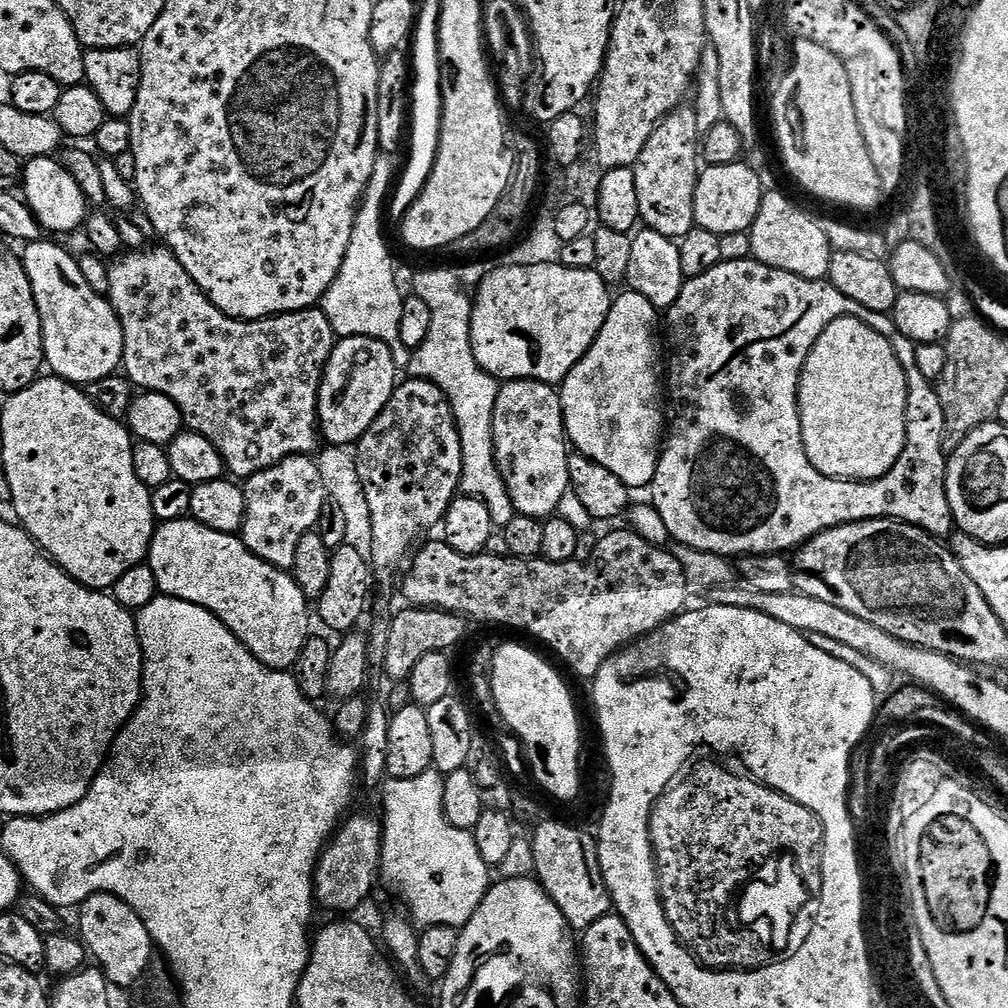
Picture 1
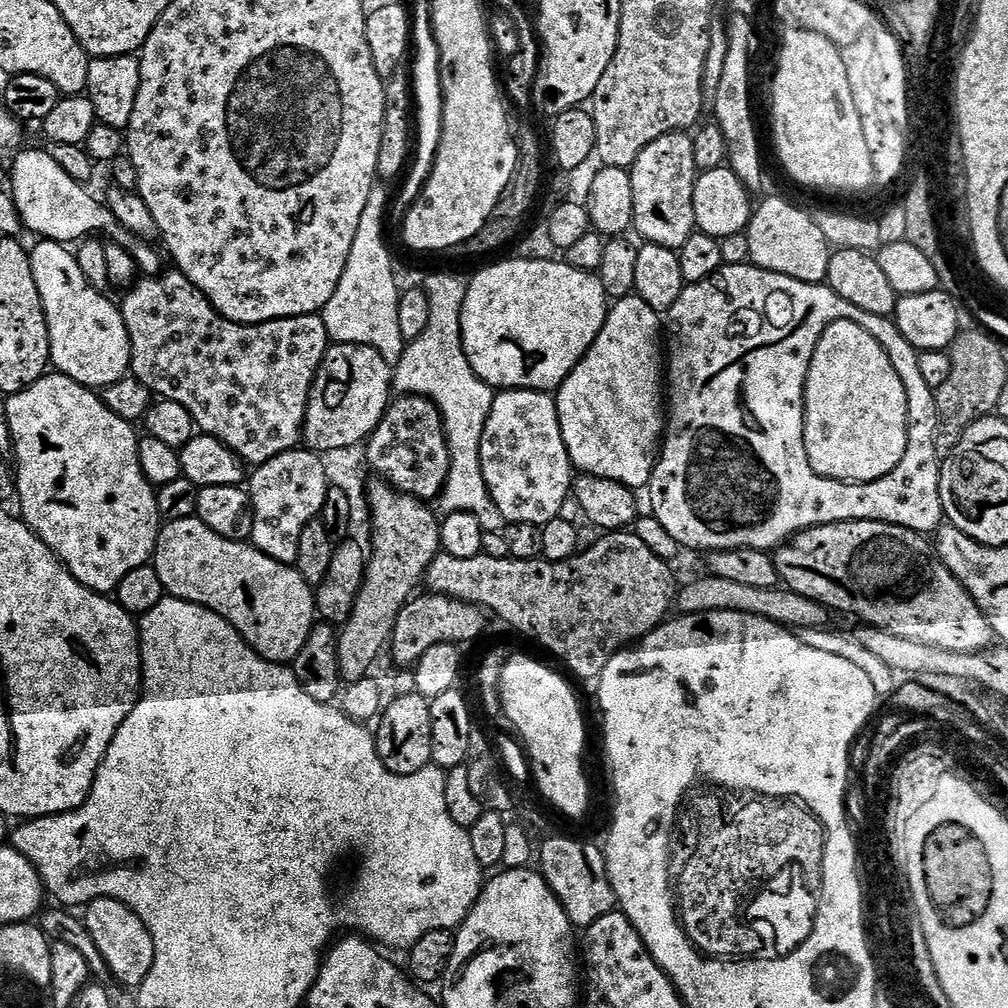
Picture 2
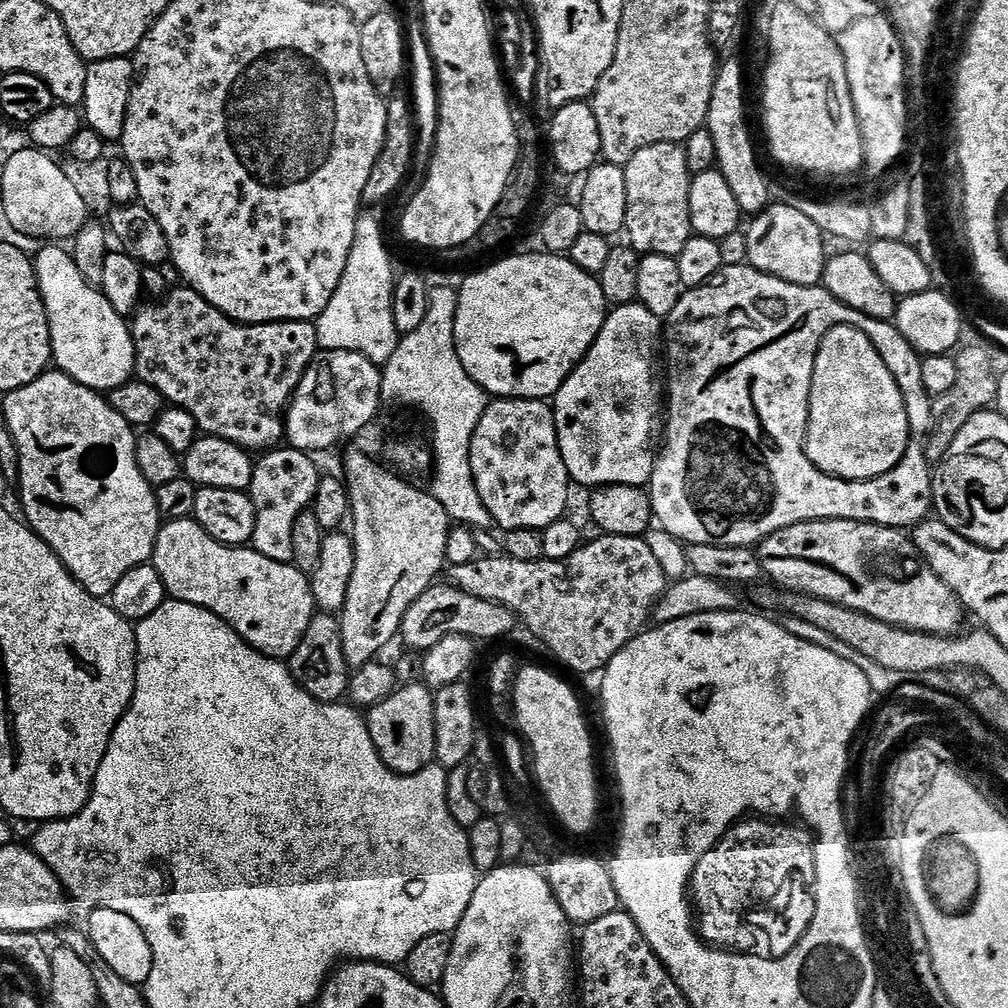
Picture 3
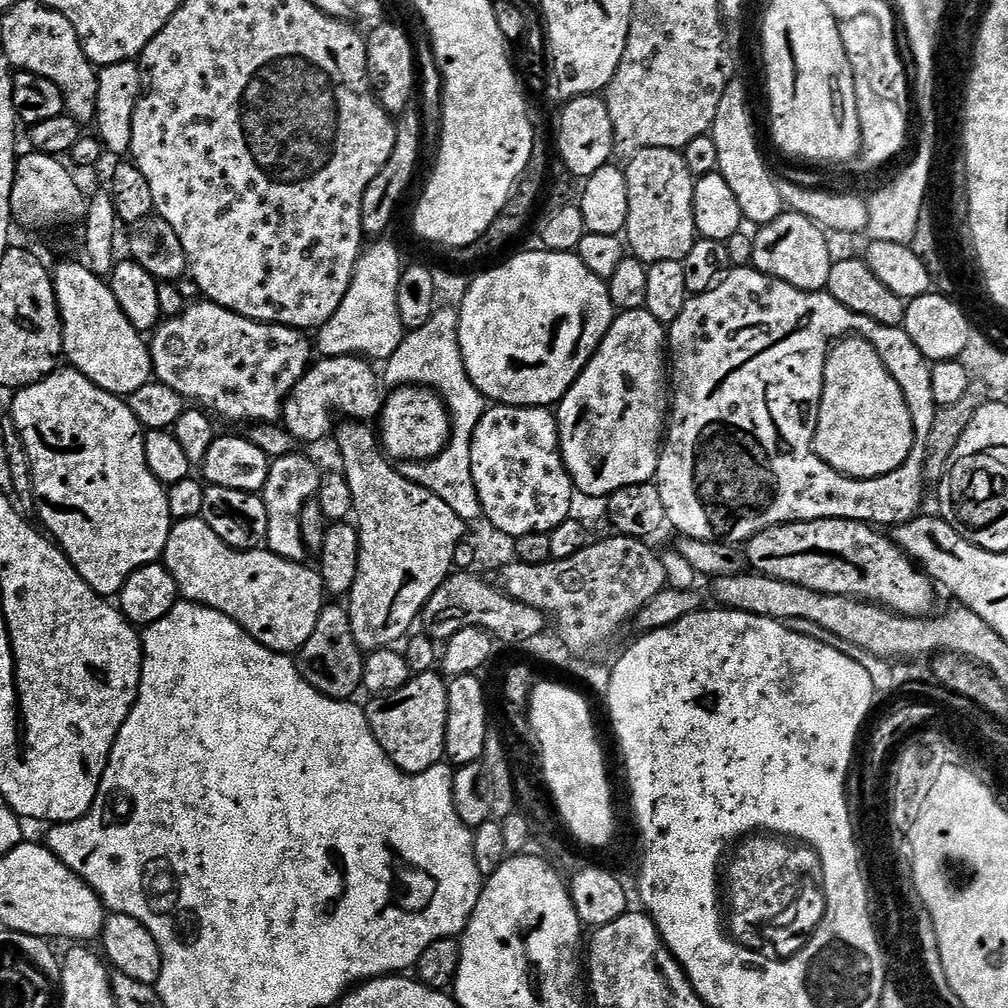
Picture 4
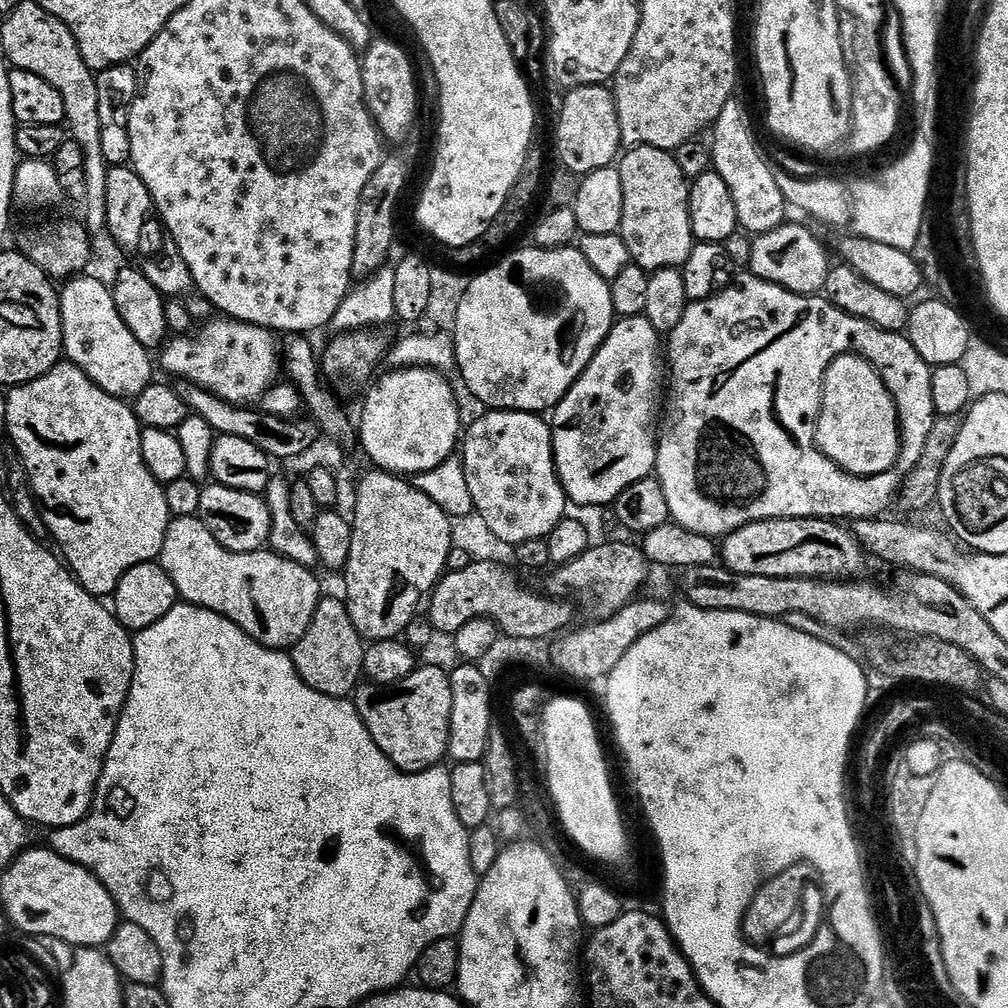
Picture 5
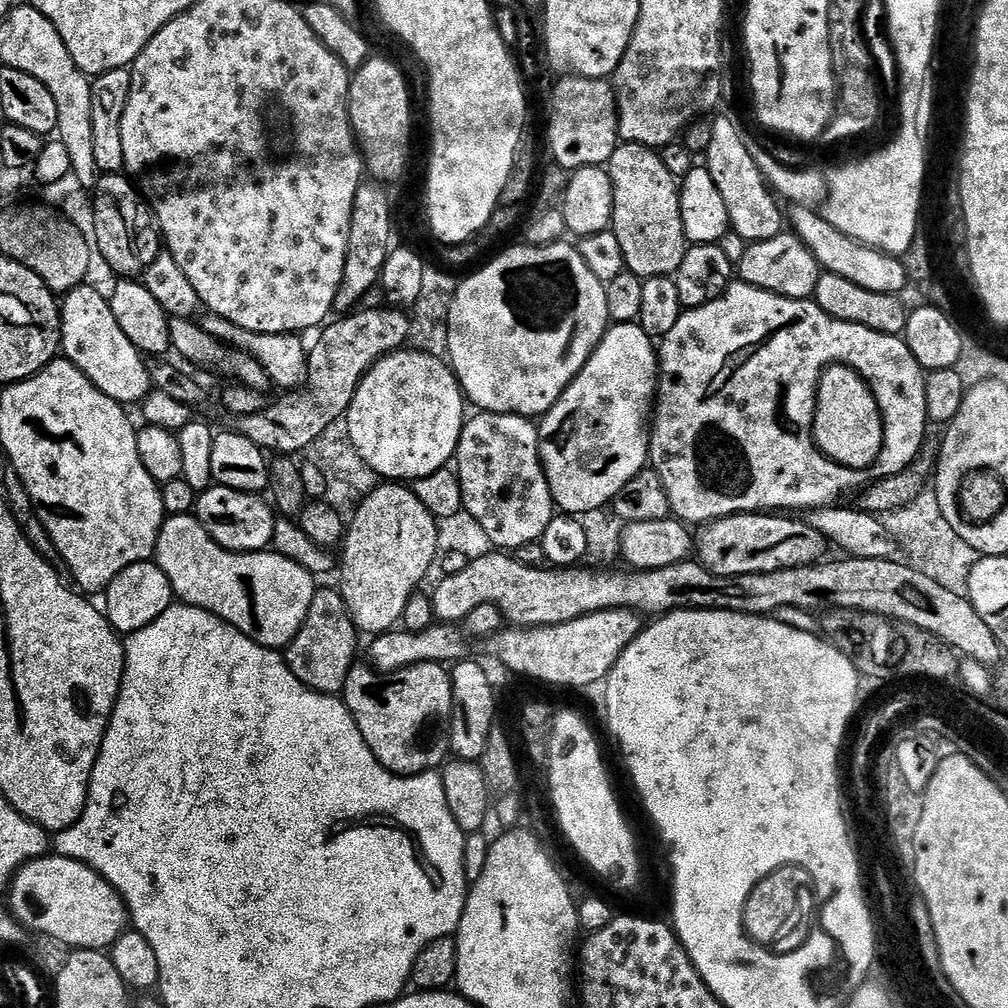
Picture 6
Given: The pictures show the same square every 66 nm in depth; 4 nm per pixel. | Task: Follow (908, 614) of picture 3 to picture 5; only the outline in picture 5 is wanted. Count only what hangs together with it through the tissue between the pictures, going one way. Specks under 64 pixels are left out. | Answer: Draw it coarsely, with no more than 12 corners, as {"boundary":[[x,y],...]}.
{"boundary":[[831,519],[759,520],[723,537],[723,567],[854,580],[869,557]]}

